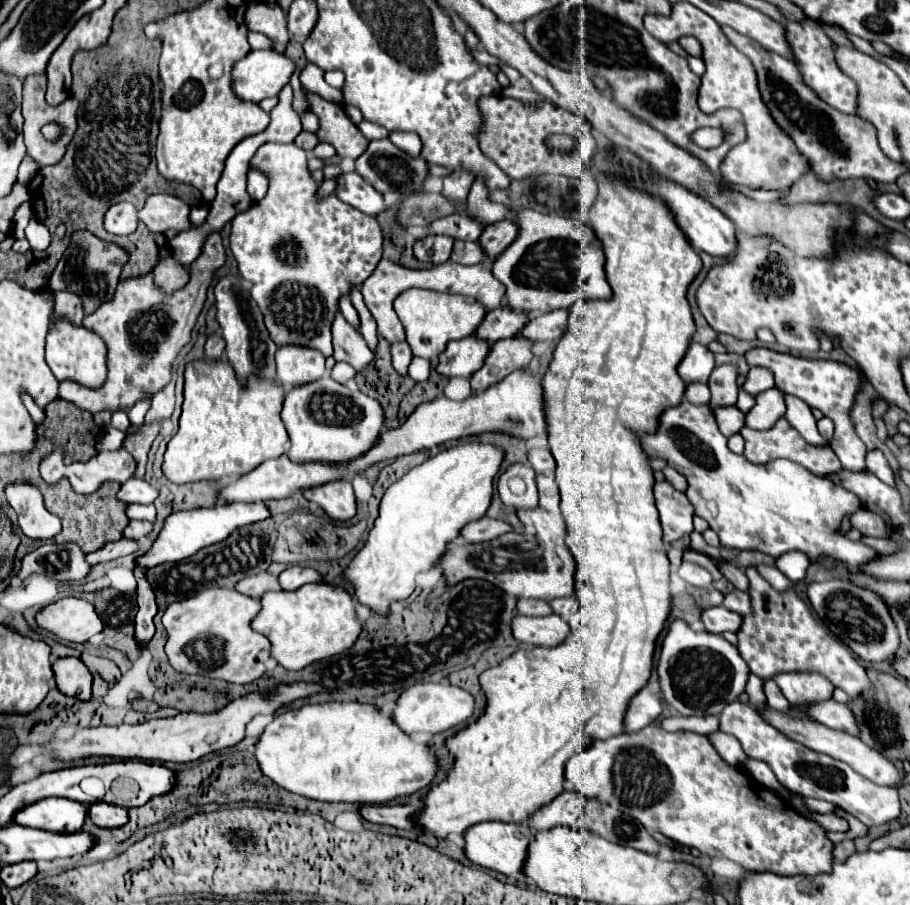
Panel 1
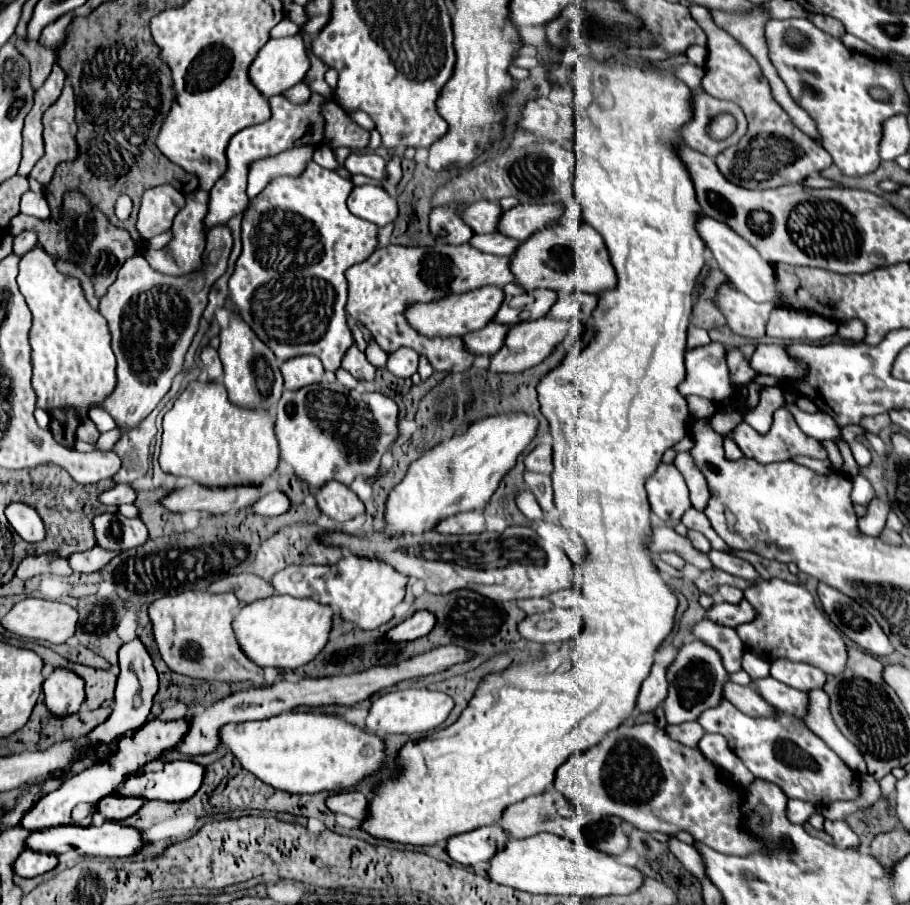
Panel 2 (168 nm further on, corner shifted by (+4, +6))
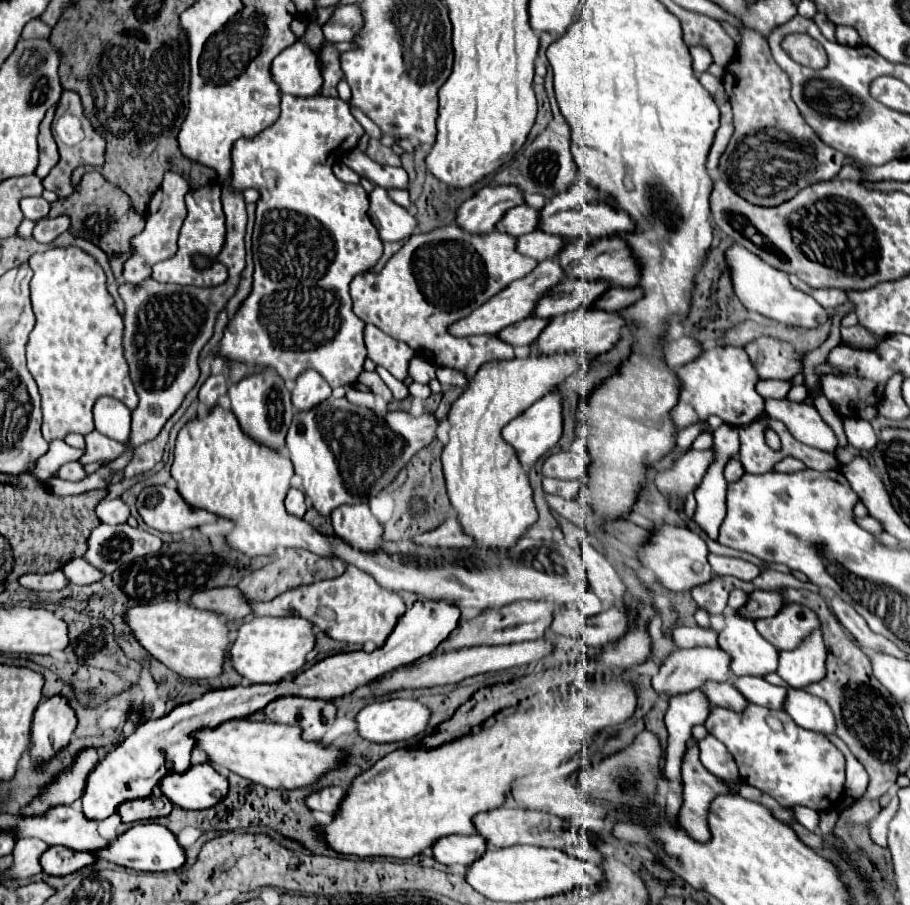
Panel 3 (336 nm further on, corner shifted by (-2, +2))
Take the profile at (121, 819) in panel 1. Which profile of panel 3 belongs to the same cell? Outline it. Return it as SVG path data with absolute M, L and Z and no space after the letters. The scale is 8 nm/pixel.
M154 790L148 798L130 800L124 802L118 808L122 822L138 822L138 820L150 820L150 818L162 818L172 812L172 802L160 792Z

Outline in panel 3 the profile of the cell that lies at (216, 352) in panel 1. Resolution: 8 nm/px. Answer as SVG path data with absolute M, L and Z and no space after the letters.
M220 374L220 376L210 376L210 378L202 384L202 388L200 388L200 392L198 392L198 402L204 404L204 408L212 410L212 408L218 404L218 398L226 394L226 390L228 390L228 386L226 386L226 376L224 376L224 374Z

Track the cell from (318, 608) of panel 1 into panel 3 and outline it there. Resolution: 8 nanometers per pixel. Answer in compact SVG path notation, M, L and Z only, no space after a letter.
M298 616L288 618L252 618L242 624L234 644L228 654L232 660L232 668L250 684L274 684L284 680L288 674L296 674L306 664L306 654L314 648L312 626L308 620Z

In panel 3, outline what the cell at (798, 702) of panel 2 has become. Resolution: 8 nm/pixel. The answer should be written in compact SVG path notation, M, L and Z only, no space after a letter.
M738 676L734 682L734 688L740 690L740 694L750 702L758 706L766 706L772 710L780 710L786 698L786 688L772 686L764 678L758 676Z

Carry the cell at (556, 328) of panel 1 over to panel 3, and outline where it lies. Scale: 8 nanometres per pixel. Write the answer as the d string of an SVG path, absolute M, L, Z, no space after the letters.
M612 286L600 296L596 306L600 306L602 310L610 310L610 312L616 312L616 310L622 312L626 306L632 306L638 298L642 298L642 290L638 290L638 286L626 288L626 290L618 290Z

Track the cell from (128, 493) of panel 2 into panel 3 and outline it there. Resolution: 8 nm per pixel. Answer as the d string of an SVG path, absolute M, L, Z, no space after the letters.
M116 498L116 500L102 500L96 506L96 516L104 524L126 524L126 520L130 516L130 508L120 498Z

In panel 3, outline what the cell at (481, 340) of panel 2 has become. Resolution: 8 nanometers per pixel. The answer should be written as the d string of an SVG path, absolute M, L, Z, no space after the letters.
M530 316L530 318L526 318L526 320L522 320L522 322L516 322L514 326L508 326L508 328L502 330L498 336L500 336L504 342L512 344L514 348L518 348L518 346L530 346L530 344L538 338L538 334L546 328L548 322L550 322L548 318Z

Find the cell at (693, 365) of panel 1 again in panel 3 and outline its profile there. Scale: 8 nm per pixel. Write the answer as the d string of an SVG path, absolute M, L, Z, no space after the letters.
M714 346L704 350L694 362L680 366L676 370L680 380L680 398L672 408L672 424L676 432L708 420L708 416L720 416L730 426L746 426L754 422L764 412L764 398L756 392L756 382L760 380L750 356L744 348L736 346Z

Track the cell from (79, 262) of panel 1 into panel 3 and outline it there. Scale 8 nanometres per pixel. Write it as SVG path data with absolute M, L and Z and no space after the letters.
M88 172L84 174L82 182L76 186L74 194L68 198L60 198L52 204L52 210L48 214L48 218L66 214L72 220L72 234L82 236L92 240L94 244L98 244L110 258L112 264L112 272L116 278L122 276L122 266L124 262L130 258L130 238L134 234L138 234L144 228L144 214L138 214L130 202L130 196L126 192L122 192L116 184L106 182L106 178L102 178L100 172Z

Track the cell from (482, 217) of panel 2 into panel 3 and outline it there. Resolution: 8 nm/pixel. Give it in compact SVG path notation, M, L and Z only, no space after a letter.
M528 204L512 208L510 212L506 212L502 222L498 222L498 230L504 230L512 236L522 236L522 234L534 232L538 228L540 228L540 210L536 210Z

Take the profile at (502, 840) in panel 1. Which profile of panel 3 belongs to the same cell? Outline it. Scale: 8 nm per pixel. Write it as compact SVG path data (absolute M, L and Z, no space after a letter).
M478 834L472 836L444 836L432 846L434 860L442 864L470 864L486 852L486 840Z

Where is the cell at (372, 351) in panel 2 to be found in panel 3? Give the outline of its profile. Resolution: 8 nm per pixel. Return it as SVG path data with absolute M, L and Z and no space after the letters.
M376 368L376 372L378 372L378 376L386 382L386 386L392 390L392 394L394 394L394 398L396 400L404 400L404 398L408 398L410 394L408 394L408 386L404 384L404 382L400 382L400 380L396 380L386 368Z

